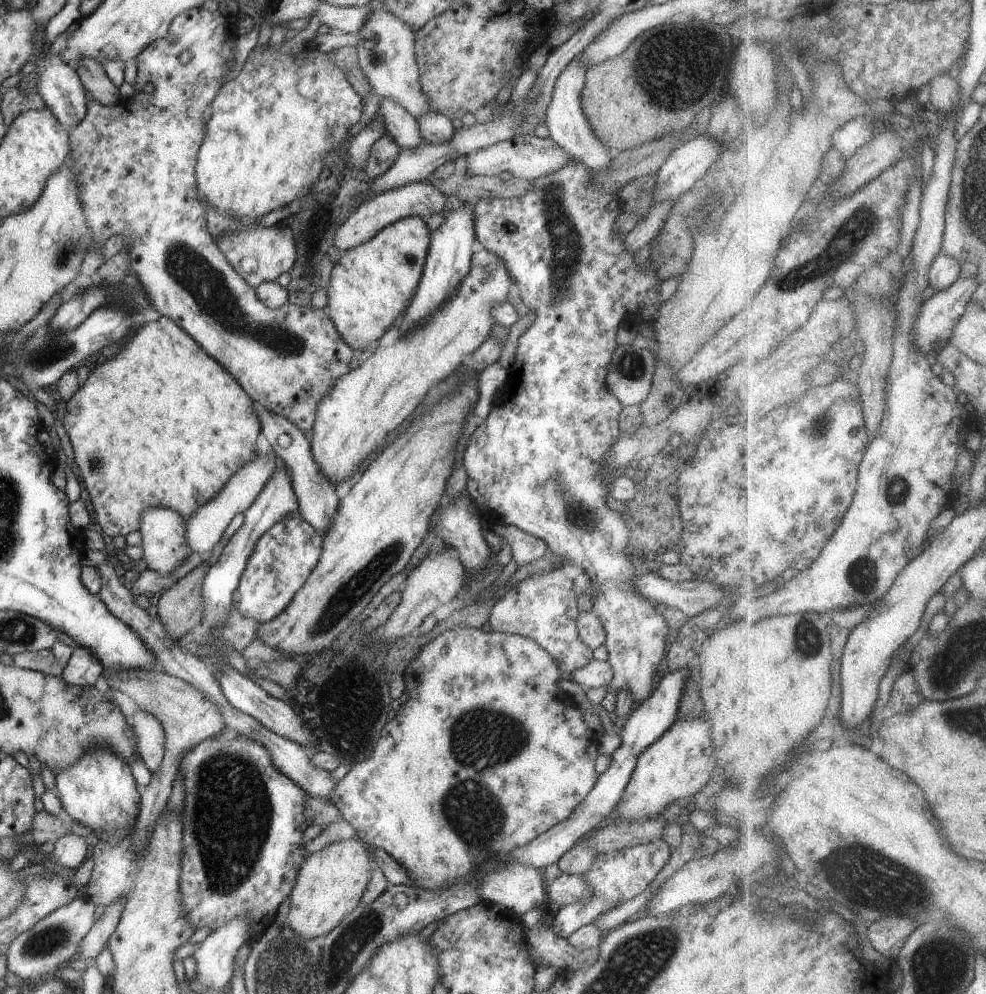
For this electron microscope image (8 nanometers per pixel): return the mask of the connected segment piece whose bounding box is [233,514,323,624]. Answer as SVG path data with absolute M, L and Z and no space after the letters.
M297 514L294 517L284 517L270 530L267 530L259 542L256 543L255 551L250 555L242 578L233 594L233 606L245 617L261 623L274 620L295 597L295 594L305 585L314 567L320 560L323 547L323 536L318 534L310 524L302 520Z

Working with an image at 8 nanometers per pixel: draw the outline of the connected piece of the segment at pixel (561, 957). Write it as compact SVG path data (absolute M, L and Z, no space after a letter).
M551 926L525 930L527 938L527 955L535 970L544 967L567 968L577 971L584 966L592 966L600 958L599 947L594 947L583 951L573 947L567 939L558 936Z

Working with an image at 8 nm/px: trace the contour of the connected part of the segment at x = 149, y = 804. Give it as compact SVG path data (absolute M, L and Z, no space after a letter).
M157 669L146 673L145 671L123 671L116 673L111 671L104 675L109 688L120 690L139 706L155 716L165 732L165 755L158 768L153 774L152 780L141 791L141 809L131 834L133 852L138 853L144 849L152 838L153 830L159 823L159 818L166 810L168 798L172 792L172 784L179 772L181 758L194 746L210 737L216 737L226 729L224 715L220 712L217 704L209 699L200 689L192 686L181 678L166 674Z

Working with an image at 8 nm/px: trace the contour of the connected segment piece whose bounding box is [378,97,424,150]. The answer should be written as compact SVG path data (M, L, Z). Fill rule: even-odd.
M381 97L378 112L384 115L387 132L402 149L412 150L424 143L417 118L403 106L398 105L391 98Z

